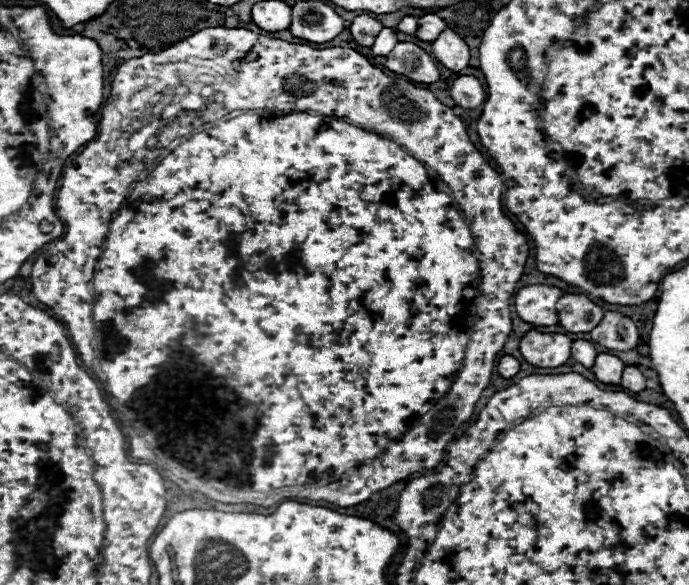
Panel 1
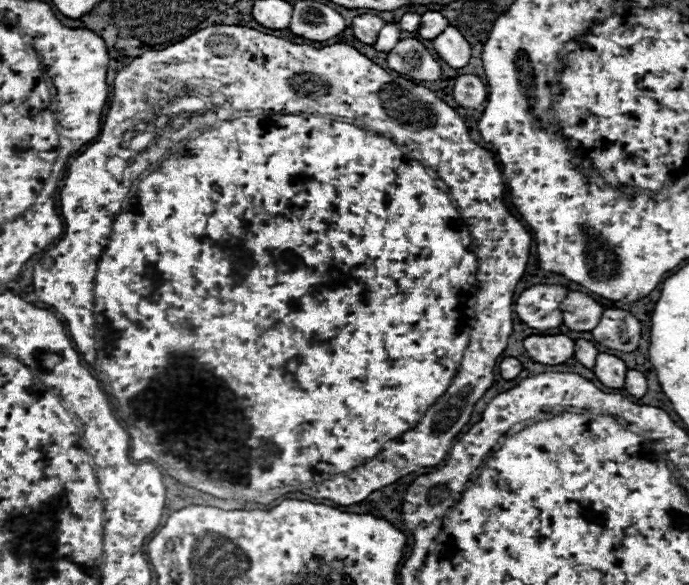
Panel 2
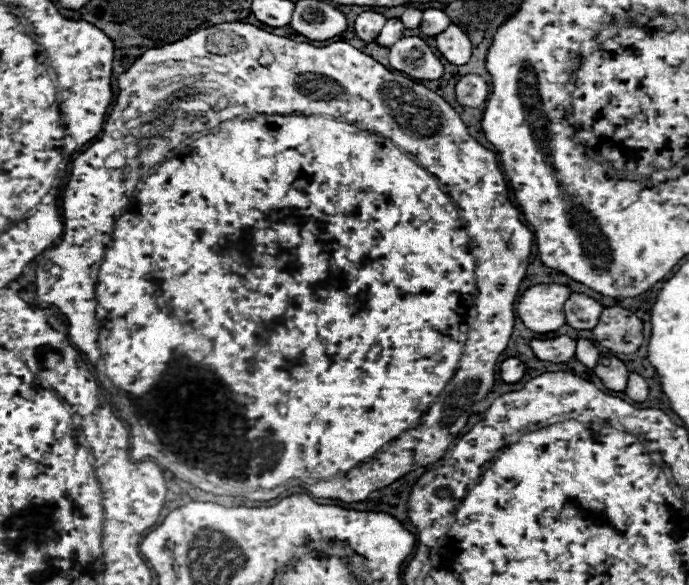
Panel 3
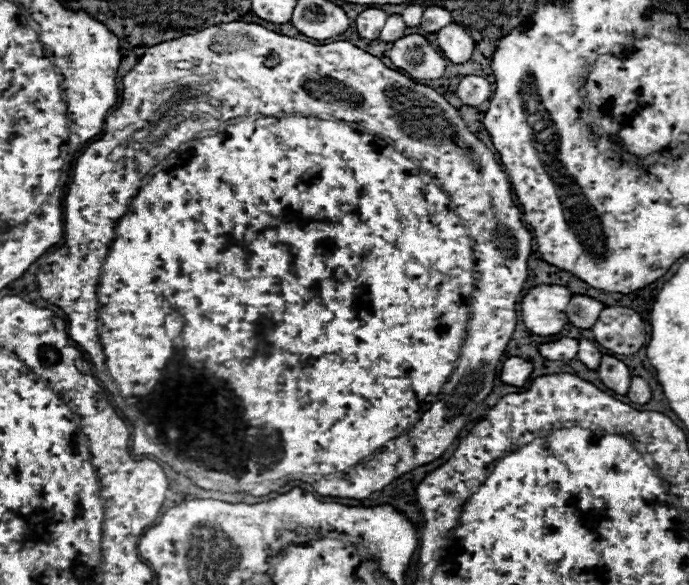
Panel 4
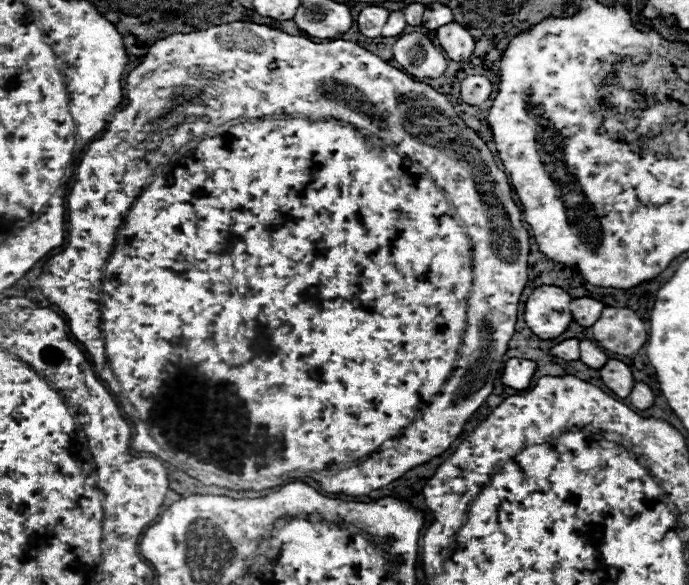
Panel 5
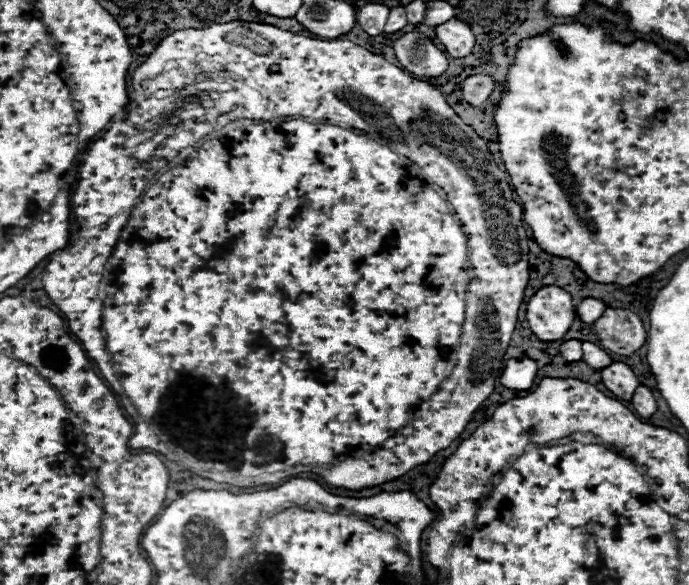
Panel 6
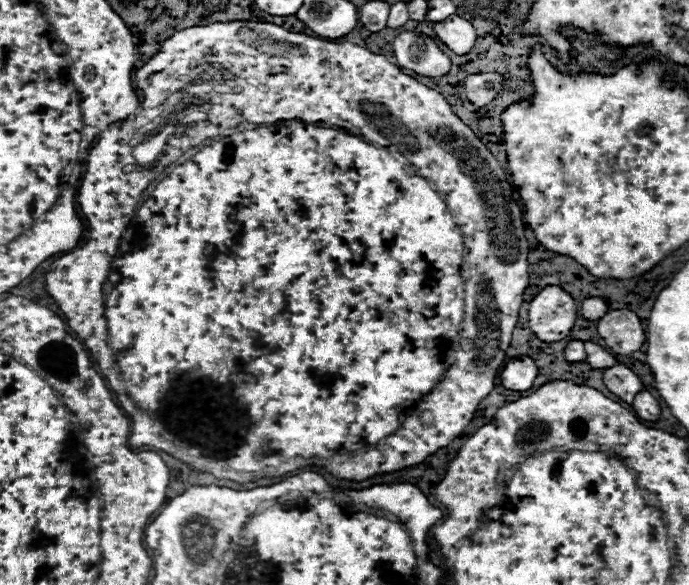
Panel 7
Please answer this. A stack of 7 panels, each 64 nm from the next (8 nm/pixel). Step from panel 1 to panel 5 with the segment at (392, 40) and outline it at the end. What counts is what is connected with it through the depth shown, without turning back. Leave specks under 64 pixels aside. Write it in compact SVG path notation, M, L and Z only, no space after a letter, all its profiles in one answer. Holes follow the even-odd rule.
M398 10L398 12L390 12L388 22L386 22L386 24L384 24L384 28L382 28L382 36L384 36L384 38L398 36L398 34L402 34L404 26L406 26L404 12L402 12L402 10Z

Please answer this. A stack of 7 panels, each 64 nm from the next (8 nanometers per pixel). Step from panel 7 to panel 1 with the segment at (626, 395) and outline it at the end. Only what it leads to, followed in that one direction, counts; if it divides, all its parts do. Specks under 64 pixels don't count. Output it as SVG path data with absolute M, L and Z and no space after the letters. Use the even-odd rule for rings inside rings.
M598 354L598 358L594 360L594 366L590 370L604 384L620 384L624 362L612 354Z

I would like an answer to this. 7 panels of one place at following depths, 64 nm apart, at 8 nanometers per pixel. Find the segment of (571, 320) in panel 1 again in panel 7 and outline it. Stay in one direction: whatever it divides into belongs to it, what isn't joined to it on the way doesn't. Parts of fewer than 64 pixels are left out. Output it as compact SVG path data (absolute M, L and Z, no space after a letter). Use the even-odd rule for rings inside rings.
M586 298L580 306L580 316L584 320L598 320L604 316L604 312L608 312L608 304L602 298Z

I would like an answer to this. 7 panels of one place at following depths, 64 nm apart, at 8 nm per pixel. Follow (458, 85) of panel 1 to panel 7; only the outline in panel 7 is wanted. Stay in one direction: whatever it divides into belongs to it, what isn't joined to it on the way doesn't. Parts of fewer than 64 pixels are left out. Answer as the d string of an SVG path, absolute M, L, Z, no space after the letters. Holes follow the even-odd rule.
M488 72L488 74L472 74L464 80L464 90L466 90L466 98L482 108L486 106L490 100L496 98L496 94L502 88L502 78L500 74Z

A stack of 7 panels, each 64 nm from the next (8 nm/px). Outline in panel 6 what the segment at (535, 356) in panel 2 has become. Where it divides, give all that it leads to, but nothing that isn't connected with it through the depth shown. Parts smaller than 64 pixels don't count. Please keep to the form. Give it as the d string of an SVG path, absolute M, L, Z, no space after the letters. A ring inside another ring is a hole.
M568 340L560 346L560 356L568 362L582 360L582 342L580 340Z

